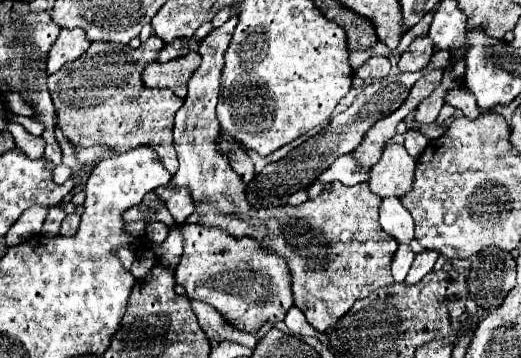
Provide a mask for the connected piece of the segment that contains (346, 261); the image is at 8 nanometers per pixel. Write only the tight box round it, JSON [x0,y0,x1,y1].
[172,19,398,333]

